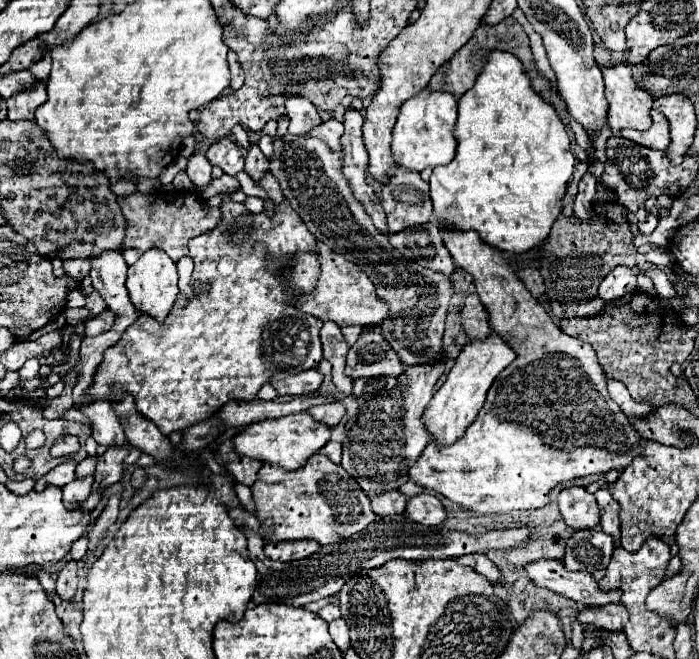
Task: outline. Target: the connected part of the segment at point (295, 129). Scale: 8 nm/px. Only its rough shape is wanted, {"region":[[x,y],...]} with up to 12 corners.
{"region":[[286,98],[288,132],[304,136],[322,122],[304,98]]}

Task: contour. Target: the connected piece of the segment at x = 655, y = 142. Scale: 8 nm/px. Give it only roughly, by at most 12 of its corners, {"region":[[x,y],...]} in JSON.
{"region":[[652,110],[652,126],[646,132],[620,130],[640,146],[666,150],[670,144],[668,122]]}

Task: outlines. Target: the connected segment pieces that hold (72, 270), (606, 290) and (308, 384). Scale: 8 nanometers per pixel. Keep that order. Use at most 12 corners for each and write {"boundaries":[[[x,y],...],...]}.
{"boundaries":[[[80,258],[66,260],[68,276],[82,280],[90,272],[90,262]],[[638,266],[614,268],[598,286],[606,302],[636,290]],[[306,370],[272,380],[280,396],[316,392],[324,376]]]}

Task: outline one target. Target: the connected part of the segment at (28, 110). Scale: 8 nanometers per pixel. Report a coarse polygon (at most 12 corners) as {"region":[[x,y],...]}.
{"region":[[46,82],[8,98],[10,120],[34,120],[46,102]]}

